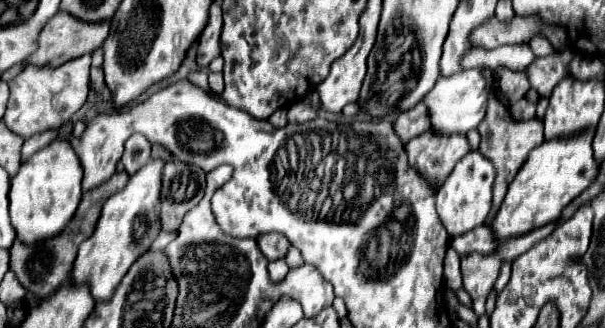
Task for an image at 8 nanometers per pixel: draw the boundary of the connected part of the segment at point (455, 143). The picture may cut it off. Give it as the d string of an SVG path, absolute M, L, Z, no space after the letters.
M425 131L411 139L405 145L405 151L409 165L417 167L419 175L433 187L433 193L437 193L455 163L469 153L469 143L463 135L449 135L449 139L445 139L433 135L433 131Z

